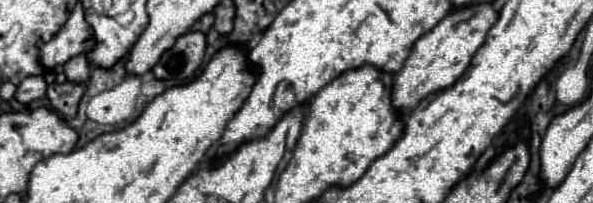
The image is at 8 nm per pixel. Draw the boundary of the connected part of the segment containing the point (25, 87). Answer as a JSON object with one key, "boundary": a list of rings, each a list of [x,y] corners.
{"boundary":[[[42,75],[38,77],[26,77],[26,81],[22,81],[18,85],[18,91],[16,91],[16,99],[20,103],[30,103],[34,99],[40,99],[46,95],[46,81]]]}

